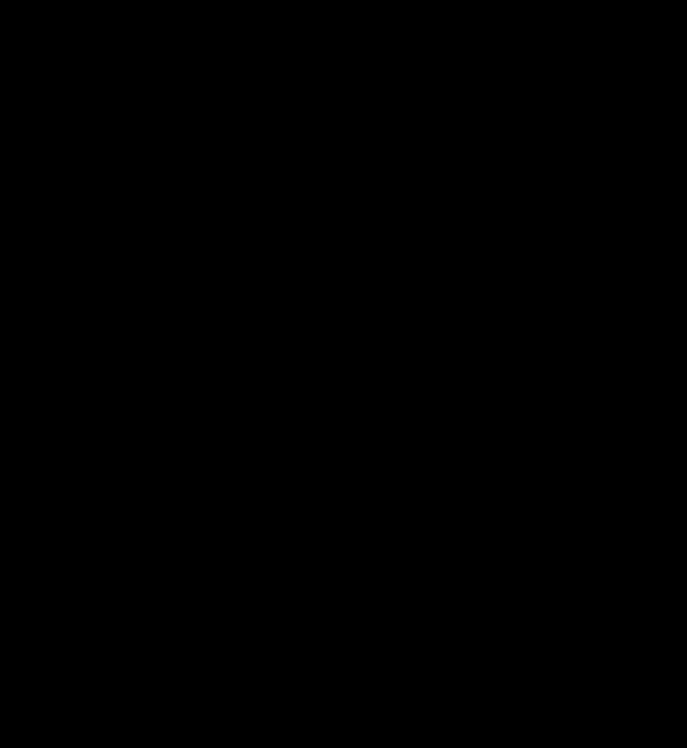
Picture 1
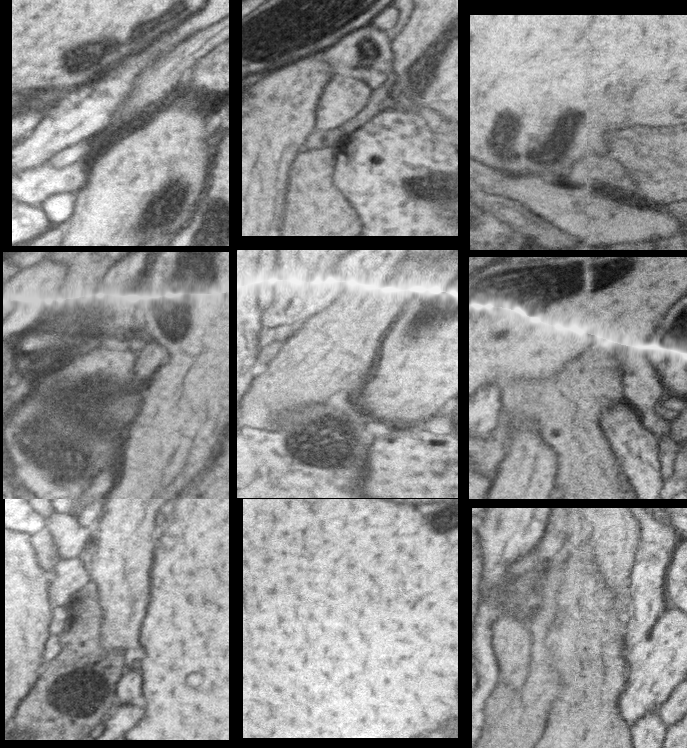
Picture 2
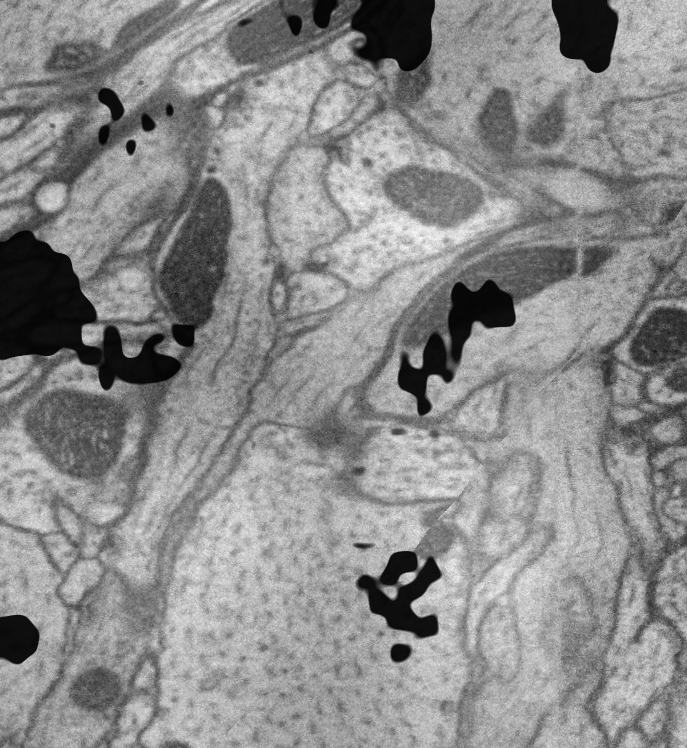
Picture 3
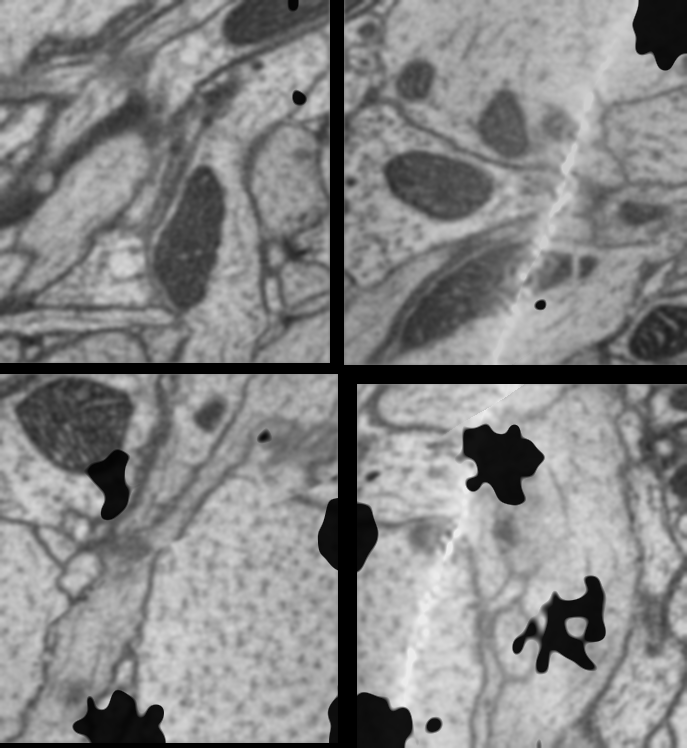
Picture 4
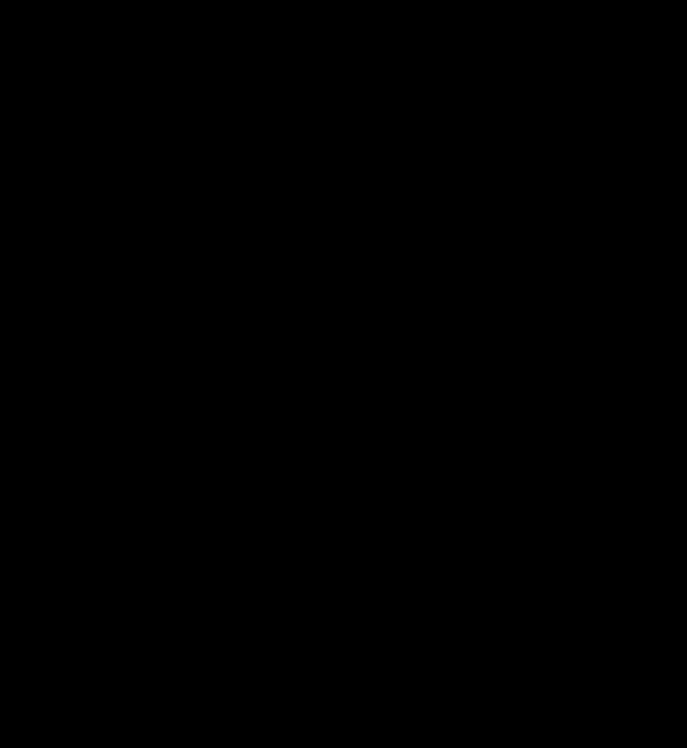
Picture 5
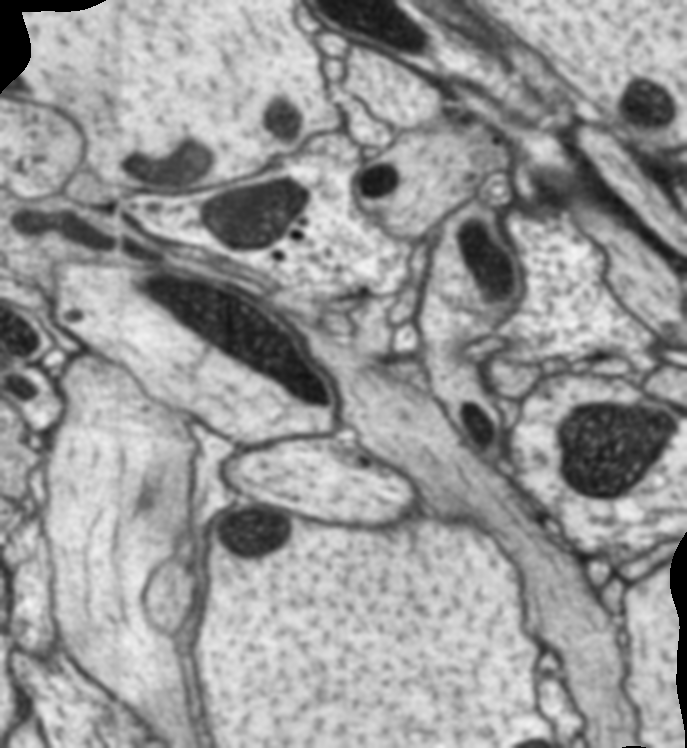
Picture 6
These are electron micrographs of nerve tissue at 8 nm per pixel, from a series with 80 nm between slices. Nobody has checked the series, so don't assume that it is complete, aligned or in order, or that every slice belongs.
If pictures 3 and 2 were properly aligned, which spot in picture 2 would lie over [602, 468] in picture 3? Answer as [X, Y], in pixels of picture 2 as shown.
[615, 463]

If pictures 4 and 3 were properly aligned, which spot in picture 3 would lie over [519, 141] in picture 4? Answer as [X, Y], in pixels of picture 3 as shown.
[516, 153]

